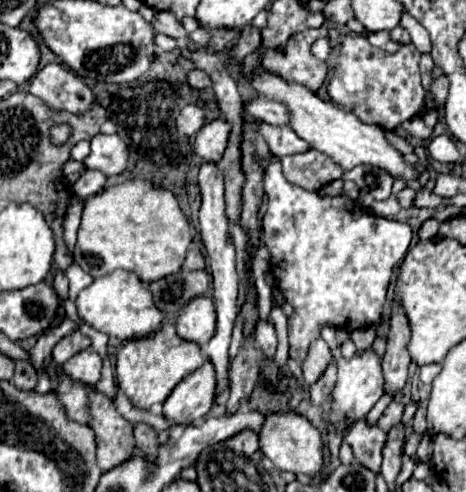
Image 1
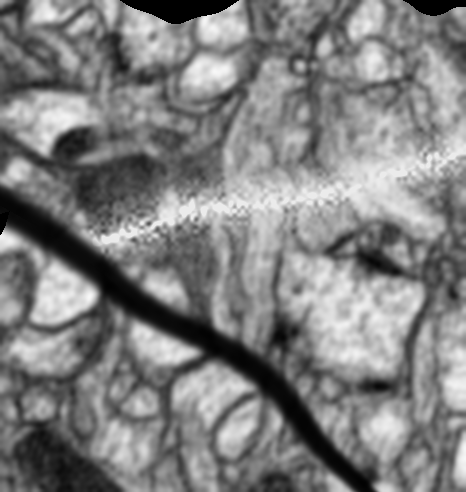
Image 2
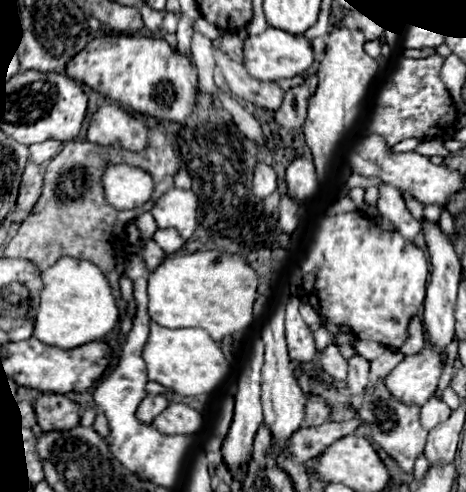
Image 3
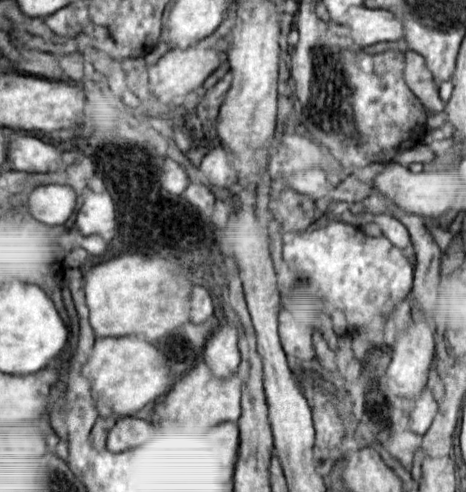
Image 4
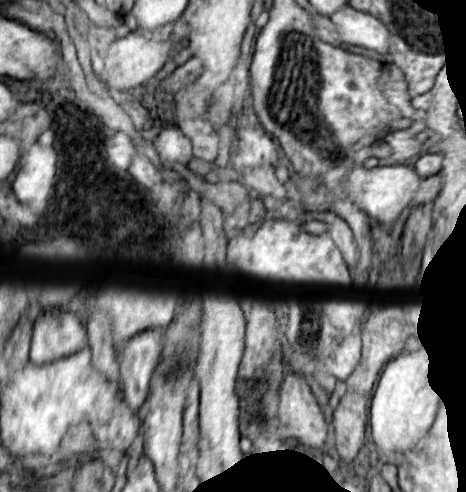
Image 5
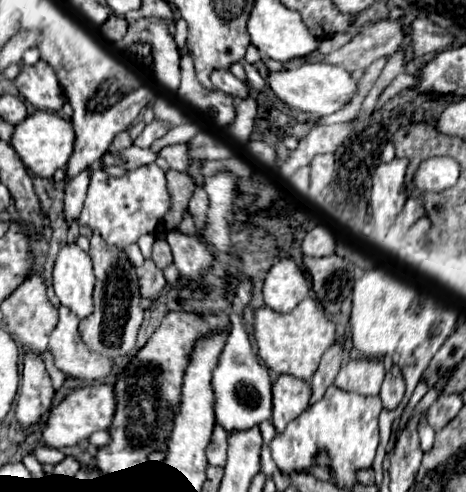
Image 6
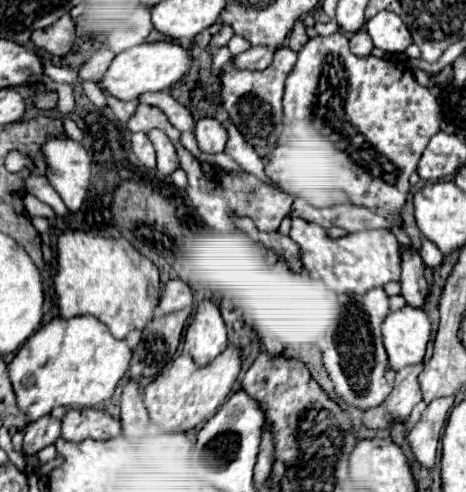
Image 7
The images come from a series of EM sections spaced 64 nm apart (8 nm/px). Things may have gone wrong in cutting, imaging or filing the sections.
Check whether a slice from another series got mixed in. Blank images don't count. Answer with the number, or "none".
none

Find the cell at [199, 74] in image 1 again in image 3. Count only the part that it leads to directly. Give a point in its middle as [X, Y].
[294, 113]

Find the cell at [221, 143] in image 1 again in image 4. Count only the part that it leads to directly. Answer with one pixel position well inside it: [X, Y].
[217, 167]

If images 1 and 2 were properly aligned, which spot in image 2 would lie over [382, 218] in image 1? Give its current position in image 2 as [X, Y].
[399, 273]

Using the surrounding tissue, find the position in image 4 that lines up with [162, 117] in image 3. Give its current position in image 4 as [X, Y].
[81, 144]

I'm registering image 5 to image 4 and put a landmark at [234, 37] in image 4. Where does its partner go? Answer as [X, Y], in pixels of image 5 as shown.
[198, 23]

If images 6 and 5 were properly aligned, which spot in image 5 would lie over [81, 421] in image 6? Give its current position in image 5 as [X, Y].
[309, 418]

